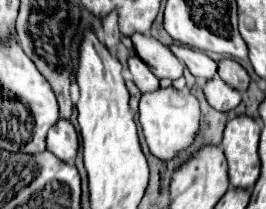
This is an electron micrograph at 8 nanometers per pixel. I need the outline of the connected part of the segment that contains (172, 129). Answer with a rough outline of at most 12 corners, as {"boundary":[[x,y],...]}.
{"boundary":[[142,94],[138,120],[158,160],[188,150],[200,130],[194,94]]}

